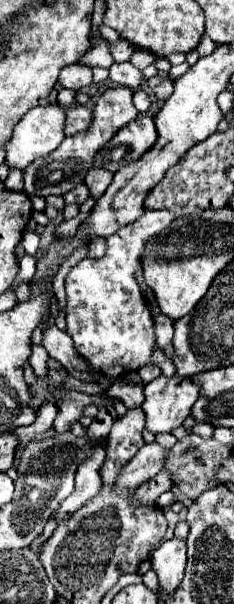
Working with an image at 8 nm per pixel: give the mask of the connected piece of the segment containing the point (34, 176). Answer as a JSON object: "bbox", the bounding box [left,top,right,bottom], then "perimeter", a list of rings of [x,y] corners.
{"bbox":[24,88,138,196],"perimeter":[[[110,88],[106,90],[94,110],[92,110],[92,124],[86,132],[80,132],[76,136],[68,136],[62,140],[62,144],[48,156],[48,158],[38,158],[38,162],[32,162],[26,170],[24,170],[24,192],[28,196],[62,196],[66,194],[66,190],[72,190],[74,186],[84,182],[86,172],[92,166],[94,154],[96,150],[100,150],[122,126],[126,126],[128,122],[132,122],[138,116],[138,110],[132,104],[132,90],[130,88]]]}

